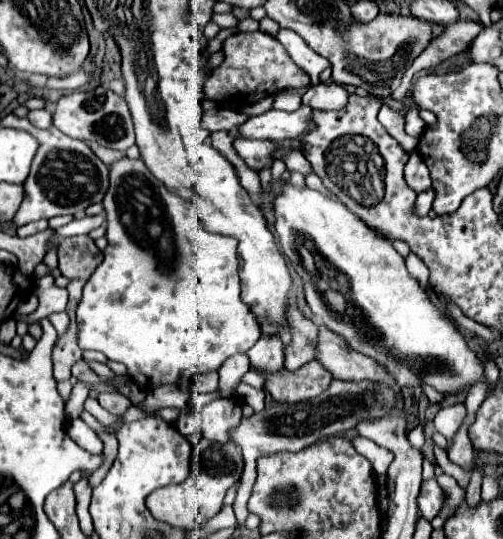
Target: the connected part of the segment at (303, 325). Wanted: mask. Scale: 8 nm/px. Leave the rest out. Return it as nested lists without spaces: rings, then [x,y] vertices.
[[[289,302],[287,316],[293,330],[293,342],[285,350],[285,368],[297,370],[301,364],[305,366],[307,362],[313,362],[317,358],[317,324],[303,318],[295,302]]]

